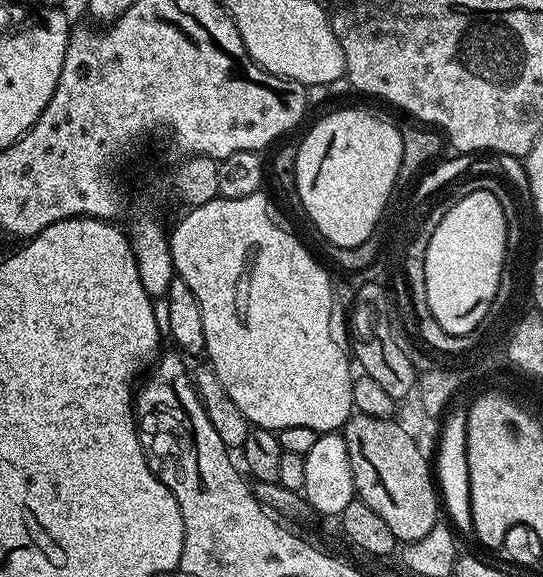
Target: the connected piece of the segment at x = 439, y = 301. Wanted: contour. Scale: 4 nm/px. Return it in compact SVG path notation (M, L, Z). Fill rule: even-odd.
M478 190L462 198L440 217L426 246L424 281L430 314L450 336L468 335L496 303L495 294L507 252L507 220L498 198Z

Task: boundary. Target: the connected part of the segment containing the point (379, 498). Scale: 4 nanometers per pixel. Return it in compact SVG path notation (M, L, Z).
M353 414L344 424L342 435L346 442L346 450L350 450L350 466L358 499L366 502L370 510L375 510L386 521L397 542L407 545L426 538L441 519L442 504L438 499L437 481L425 452L414 446L413 439L402 430L402 426L395 419L383 416Z

